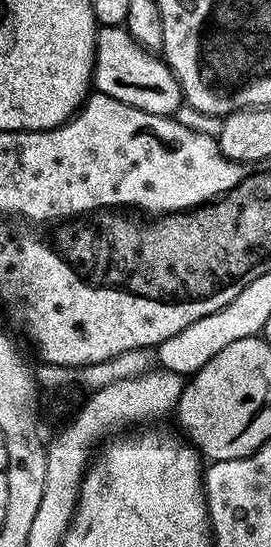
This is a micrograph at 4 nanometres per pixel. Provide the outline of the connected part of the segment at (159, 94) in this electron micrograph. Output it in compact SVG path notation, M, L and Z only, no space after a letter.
M124 25L101 26L97 32L97 56L93 64L93 81L96 93L106 94L123 104L131 104L143 112L152 114L164 114L166 116L176 115L177 109L182 109L183 99L181 96L181 86L177 82L177 77L173 75L173 70L165 62L164 57L157 58L152 49L140 46L133 39Z

